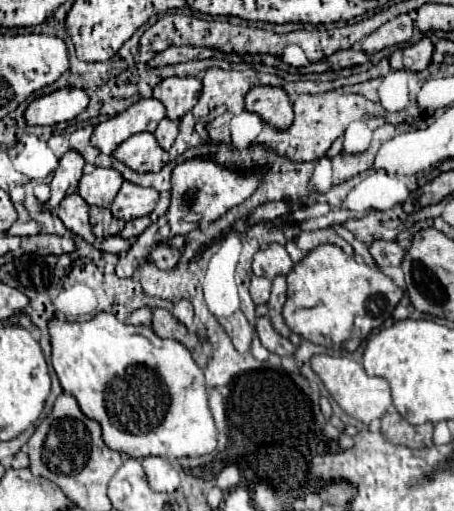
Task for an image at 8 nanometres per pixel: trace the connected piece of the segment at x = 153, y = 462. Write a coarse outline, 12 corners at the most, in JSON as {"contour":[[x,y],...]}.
{"contour":[[146,457],[150,489],[174,493],[180,475],[168,459]]}

